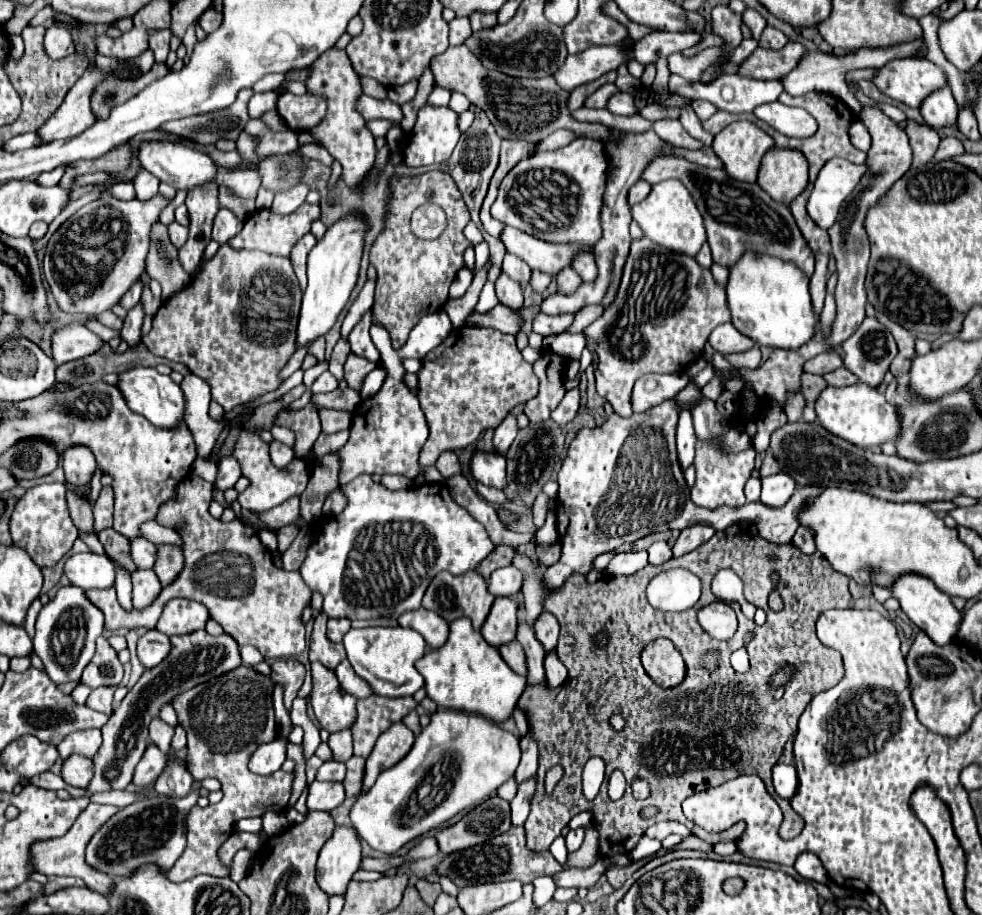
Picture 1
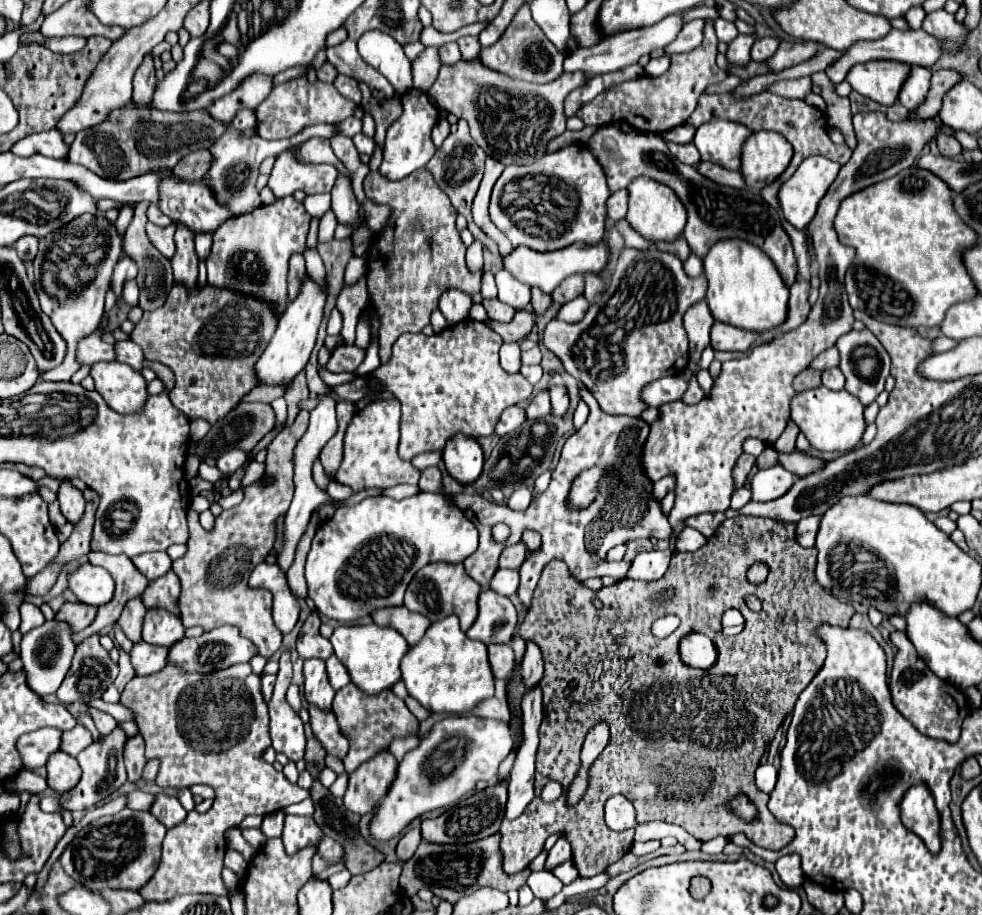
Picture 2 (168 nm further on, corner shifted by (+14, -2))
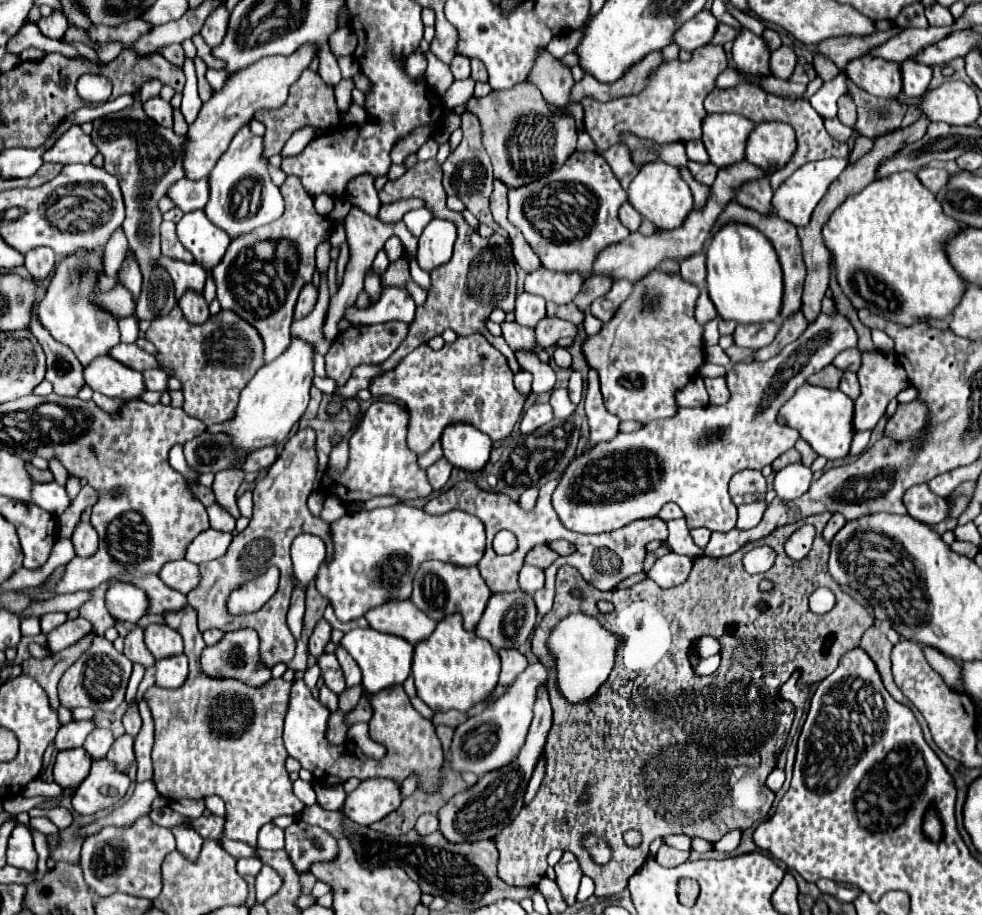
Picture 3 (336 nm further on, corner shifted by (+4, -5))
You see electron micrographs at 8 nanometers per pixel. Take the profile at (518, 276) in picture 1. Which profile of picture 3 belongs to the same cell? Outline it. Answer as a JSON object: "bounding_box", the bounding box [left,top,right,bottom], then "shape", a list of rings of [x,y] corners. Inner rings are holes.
{"bounding_box":[515,293,545,327],"shape":[[[517,293],[515,299],[515,321],[521,325],[529,325],[535,327],[537,321],[541,321],[545,317],[545,301],[539,295],[533,293]]]}

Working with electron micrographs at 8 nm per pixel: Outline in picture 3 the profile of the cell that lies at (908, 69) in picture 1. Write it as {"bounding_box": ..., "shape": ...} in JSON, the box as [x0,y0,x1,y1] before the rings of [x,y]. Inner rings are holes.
{"bounding_box":[845,57,903,99],"shape":[[[859,57],[845,67],[849,79],[875,97],[895,99],[903,89],[901,65],[877,57]]]}

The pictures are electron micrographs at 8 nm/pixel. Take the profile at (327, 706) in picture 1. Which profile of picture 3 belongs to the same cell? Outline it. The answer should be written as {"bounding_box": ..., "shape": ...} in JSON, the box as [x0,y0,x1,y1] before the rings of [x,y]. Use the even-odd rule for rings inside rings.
{"bounding_box":[317,653,345,695],"shape":[[[333,653],[329,655],[323,655],[317,659],[317,665],[321,667],[321,677],[325,681],[325,685],[335,693],[339,695],[343,689],[345,689],[345,679],[343,679],[343,671],[335,659]]]}

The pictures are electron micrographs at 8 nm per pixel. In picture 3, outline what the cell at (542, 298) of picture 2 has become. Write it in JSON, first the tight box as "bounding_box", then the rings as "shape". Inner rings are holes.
{"bounding_box":[547,303,583,323],"shape":[[[547,303],[547,315],[551,317],[559,317],[571,323],[581,323],[583,321],[583,313],[577,309],[575,303],[567,303],[567,305],[555,305],[555,303]]]}

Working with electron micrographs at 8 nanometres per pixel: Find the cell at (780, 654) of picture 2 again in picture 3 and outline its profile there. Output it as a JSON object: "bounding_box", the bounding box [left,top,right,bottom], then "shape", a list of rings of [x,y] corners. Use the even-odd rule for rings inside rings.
{"bounding_box":[495,513,873,897],"shape":[[[827,513],[811,515],[793,525],[779,527],[775,529],[775,533],[759,541],[751,541],[751,545],[769,545],[777,551],[775,565],[763,575],[749,575],[743,569],[741,559],[745,555],[745,547],[741,547],[737,553],[727,557],[707,557],[707,555],[695,557],[687,581],[671,589],[661,589],[659,585],[655,585],[655,581],[643,579],[641,583],[629,589],[603,593],[593,585],[587,585],[587,581],[583,581],[581,573],[575,567],[563,565],[557,571],[553,609],[543,617],[543,621],[539,623],[531,639],[533,653],[551,671],[549,699],[553,707],[553,727],[545,743],[547,769],[535,801],[523,807],[521,813],[515,817],[515,821],[507,825],[507,829],[503,829],[499,837],[495,837],[499,849],[499,877],[507,885],[515,885],[515,887],[537,885],[547,871],[549,851],[563,849],[575,853],[583,873],[595,881],[595,897],[611,897],[621,893],[627,887],[629,877],[645,863],[649,855],[649,843],[655,837],[683,833],[687,837],[703,837],[711,843],[717,843],[725,833],[733,829],[745,831],[753,827],[753,823],[767,819],[775,793],[767,789],[765,779],[775,769],[777,755],[785,745],[795,713],[793,703],[785,701],[779,695],[779,687],[791,677],[793,671],[801,673],[797,681],[799,687],[823,681],[837,667],[841,655],[857,647],[863,631],[873,625],[873,617],[867,613],[867,609],[859,605],[855,599],[851,599],[847,593],[843,593],[841,587],[827,573],[829,545],[823,541],[821,531],[829,521],[829,517],[831,515]],[[805,523],[811,523],[817,531],[809,555],[801,561],[785,557],[785,549],[783,549],[785,541],[797,531],[797,527],[803,527]],[[759,577],[761,579],[769,577],[773,581],[773,589],[761,591]],[[817,587],[829,587],[837,597],[835,607],[825,615],[811,613],[809,609],[809,595]],[[573,591],[579,591],[581,595],[575,597]],[[601,599],[611,601],[613,605],[627,605],[627,601],[651,601],[651,605],[659,605],[659,609],[663,609],[663,613],[667,613],[667,617],[675,621],[675,637],[671,637],[671,645],[667,645],[667,651],[663,651],[663,665],[645,663],[643,657],[637,657],[637,671],[621,671],[619,651],[625,643],[625,635],[619,629],[621,645],[617,647],[615,665],[609,679],[599,687],[595,697],[591,697],[587,703],[571,705],[561,697],[561,691],[555,685],[555,659],[547,647],[549,633],[555,629],[555,625],[561,619],[565,619],[571,613],[585,613],[595,617],[599,623],[603,623],[605,615],[601,615],[597,609],[597,601]],[[761,599],[769,603],[767,613],[759,613],[757,609],[757,601]],[[731,623],[737,625],[737,631],[733,635],[727,635],[725,627]],[[703,635],[713,635],[721,639],[721,657],[723,657],[721,667],[709,677],[695,675],[687,659],[689,637],[703,637]],[[583,789],[589,789],[591,801],[579,807],[577,799]],[[629,829],[641,833],[641,845],[635,849],[623,841],[623,833]],[[587,835],[595,835],[611,843],[613,857],[609,863],[597,865],[595,861],[591,861],[593,859],[591,853],[587,853],[587,849],[583,847],[583,839]]]}

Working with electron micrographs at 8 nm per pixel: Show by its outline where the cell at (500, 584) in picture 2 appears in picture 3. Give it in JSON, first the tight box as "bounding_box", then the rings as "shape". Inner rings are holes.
{"bounding_box":[519,565,545,593],"shape":[[[523,565],[523,569],[519,571],[519,589],[525,593],[535,593],[543,587],[545,583],[545,573],[539,567],[531,567],[531,565]]]}

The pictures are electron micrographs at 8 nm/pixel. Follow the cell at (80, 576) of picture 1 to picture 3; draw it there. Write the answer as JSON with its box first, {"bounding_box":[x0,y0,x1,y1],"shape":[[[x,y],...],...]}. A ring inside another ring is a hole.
{"bounding_box":[105,583,147,623],"shape":[[[113,583],[107,585],[105,591],[105,605],[107,611],[121,621],[137,623],[147,609],[147,597],[141,589],[125,583]]]}

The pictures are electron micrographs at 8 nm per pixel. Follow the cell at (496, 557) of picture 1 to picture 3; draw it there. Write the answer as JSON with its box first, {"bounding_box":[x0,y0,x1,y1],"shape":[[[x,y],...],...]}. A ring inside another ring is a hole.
{"bounding_box":[525,545,559,569],"shape":[[[537,545],[537,547],[533,547],[533,549],[527,553],[525,563],[535,565],[535,567],[539,567],[539,569],[545,569],[547,565],[551,565],[551,563],[555,561],[555,557],[559,557],[559,555],[557,555],[553,549],[549,549],[547,545]]]}

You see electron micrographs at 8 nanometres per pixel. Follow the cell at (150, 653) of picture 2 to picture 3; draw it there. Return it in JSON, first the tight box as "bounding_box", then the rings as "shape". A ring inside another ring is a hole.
{"bounding_box":[155,655,187,689],"shape":[[[173,655],[155,661],[155,683],[165,689],[175,689],[187,679],[187,657]]]}

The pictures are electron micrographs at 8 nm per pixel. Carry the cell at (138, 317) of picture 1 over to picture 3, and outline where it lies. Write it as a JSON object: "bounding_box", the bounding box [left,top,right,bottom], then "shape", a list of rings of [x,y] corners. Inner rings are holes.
{"bounding_box":[143,369,167,391],"shape":[[[161,369],[143,371],[143,379],[149,391],[167,391],[167,375]]]}

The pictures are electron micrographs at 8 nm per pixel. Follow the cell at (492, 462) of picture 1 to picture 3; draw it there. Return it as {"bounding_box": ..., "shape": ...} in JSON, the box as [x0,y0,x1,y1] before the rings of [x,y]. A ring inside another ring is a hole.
{"bounding_box":[441,423,491,473],"shape":[[[455,423],[443,431],[441,437],[445,459],[463,471],[479,473],[489,461],[491,439],[479,429],[463,423]]]}

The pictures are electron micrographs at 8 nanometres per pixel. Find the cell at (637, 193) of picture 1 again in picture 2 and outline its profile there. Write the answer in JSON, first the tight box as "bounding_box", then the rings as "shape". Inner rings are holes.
{"bounding_box":[607,190,627,222],"shape":[[[619,190],[619,192],[609,196],[607,212],[609,212],[609,220],[613,220],[613,222],[619,222],[625,218],[625,214],[627,214],[627,190]]]}

